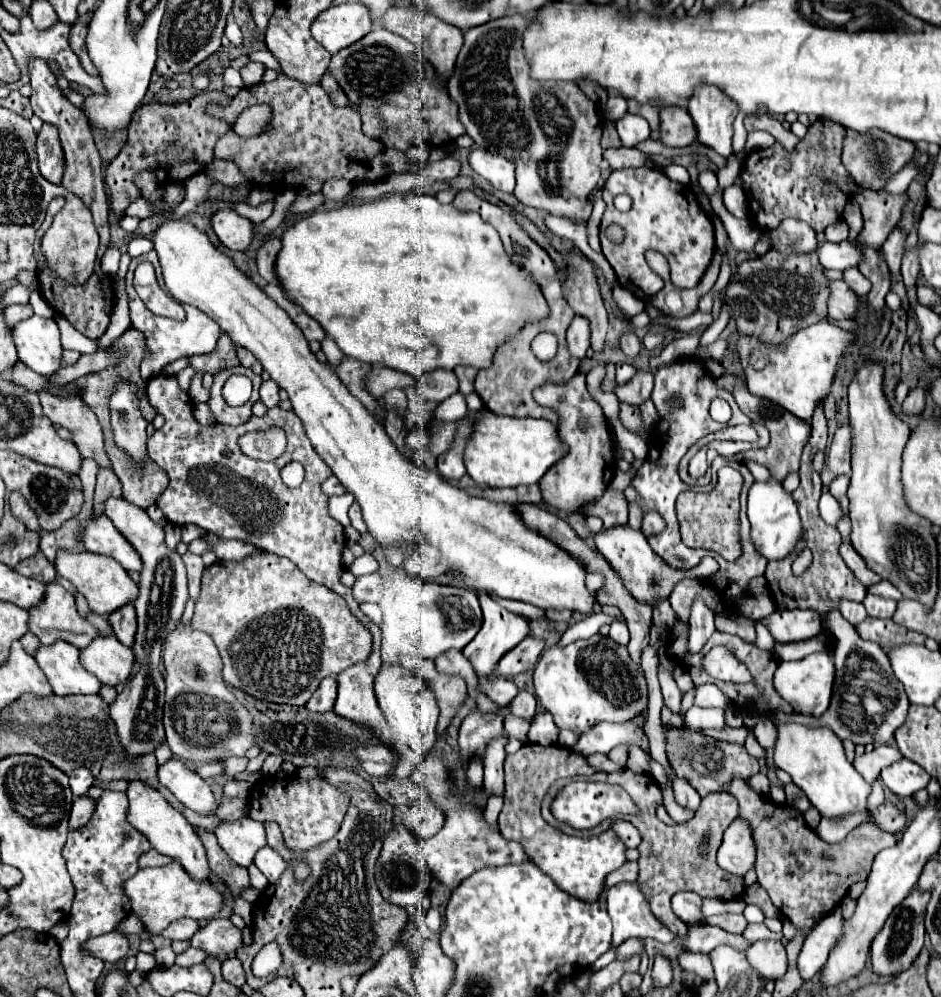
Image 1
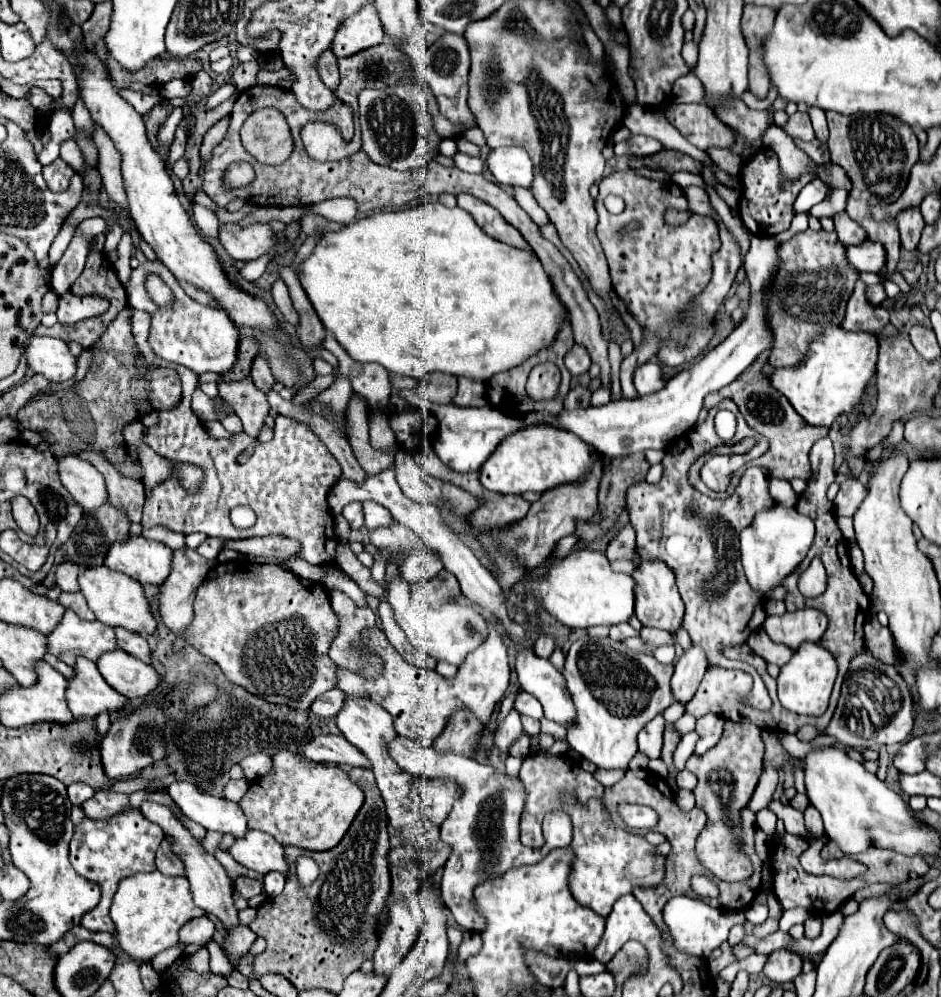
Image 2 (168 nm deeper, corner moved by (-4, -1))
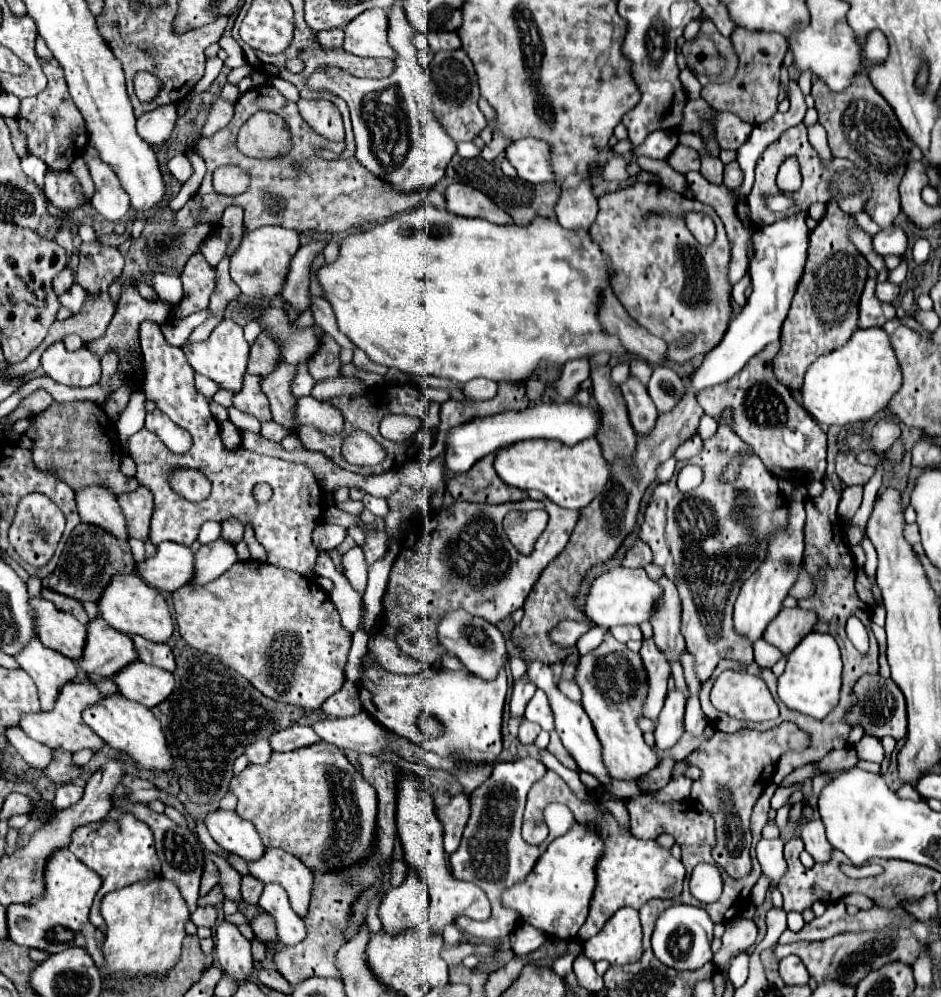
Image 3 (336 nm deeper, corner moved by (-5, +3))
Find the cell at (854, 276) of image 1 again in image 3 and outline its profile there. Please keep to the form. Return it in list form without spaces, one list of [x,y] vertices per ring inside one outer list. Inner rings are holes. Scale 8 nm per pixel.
[[[884,281],[884,283],[878,283],[876,287],[876,297],[884,303],[892,303],[896,297],[900,295],[900,287],[892,281]]]

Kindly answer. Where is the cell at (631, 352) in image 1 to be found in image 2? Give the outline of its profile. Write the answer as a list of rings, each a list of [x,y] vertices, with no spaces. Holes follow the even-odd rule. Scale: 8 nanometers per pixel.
[[[643,363],[635,369],[633,373],[635,377],[635,389],[637,393],[643,397],[643,395],[649,395],[649,393],[655,393],[663,387],[663,373],[661,373],[661,367],[657,363]]]

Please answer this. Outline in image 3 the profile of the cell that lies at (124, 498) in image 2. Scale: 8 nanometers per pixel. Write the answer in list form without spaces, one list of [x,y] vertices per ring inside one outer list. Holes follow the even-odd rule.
[[[138,487],[134,493],[118,497],[118,503],[128,521],[128,533],[134,539],[146,541],[150,535],[150,515],[154,511],[152,501],[154,501],[154,495],[150,495],[146,487]]]

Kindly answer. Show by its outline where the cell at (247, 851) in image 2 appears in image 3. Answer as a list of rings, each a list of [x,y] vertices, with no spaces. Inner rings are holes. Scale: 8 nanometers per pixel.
[[[266,849],[262,859],[248,863],[248,869],[262,883],[282,885],[288,893],[294,913],[302,919],[308,915],[314,875],[302,865],[302,861],[280,849]]]

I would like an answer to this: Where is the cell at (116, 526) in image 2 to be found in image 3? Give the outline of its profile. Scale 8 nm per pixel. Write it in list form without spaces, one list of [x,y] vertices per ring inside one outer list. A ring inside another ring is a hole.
[[[80,523],[72,531],[66,547],[62,549],[62,555],[54,573],[42,579],[42,587],[58,591],[80,603],[90,601],[98,605],[98,599],[102,597],[102,589],[106,589],[106,583],[110,583],[110,579],[120,573],[126,573],[126,575],[134,573],[134,559],[130,553],[130,545],[126,541],[114,539],[110,533],[106,533],[96,525]]]

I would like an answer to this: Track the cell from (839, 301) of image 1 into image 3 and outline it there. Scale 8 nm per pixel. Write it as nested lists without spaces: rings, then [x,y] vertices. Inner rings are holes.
[[[868,279],[864,293],[860,297],[860,319],[858,319],[858,327],[868,329],[868,327],[882,327],[886,321],[896,317],[896,311],[890,303],[882,303],[876,299],[874,295],[874,287],[876,281]]]

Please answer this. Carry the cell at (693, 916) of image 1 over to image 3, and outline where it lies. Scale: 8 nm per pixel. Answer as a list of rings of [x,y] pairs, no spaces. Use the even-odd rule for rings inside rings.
[[[672,905],[668,907],[656,921],[656,929],[652,933],[652,951],[660,963],[672,969],[700,969],[702,965],[712,961],[710,941],[712,941],[714,923],[708,913],[700,907],[692,905]]]

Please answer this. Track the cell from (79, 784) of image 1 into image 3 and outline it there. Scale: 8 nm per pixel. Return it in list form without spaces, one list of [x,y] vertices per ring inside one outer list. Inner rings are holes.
[[[74,783],[60,785],[58,791],[56,791],[56,797],[54,797],[54,801],[52,801],[52,807],[54,807],[56,811],[62,811],[62,809],[74,805],[74,803],[82,797],[82,791],[84,791],[84,789],[82,789],[80,785],[74,785]]]

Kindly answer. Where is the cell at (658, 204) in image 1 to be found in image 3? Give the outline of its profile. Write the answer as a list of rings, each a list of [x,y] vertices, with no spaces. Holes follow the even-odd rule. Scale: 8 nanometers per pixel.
[[[636,183],[630,189],[604,195],[598,199],[598,207],[600,211],[594,225],[590,227],[590,235],[602,247],[602,251],[608,253],[612,259],[614,265],[612,289],[618,301],[628,311],[628,315],[646,331],[668,343],[668,359],[674,363],[684,363],[694,359],[696,355],[706,355],[708,351],[712,351],[722,341],[722,335],[726,333],[732,315],[732,305],[730,305],[732,285],[728,283],[730,245],[726,239],[724,225],[716,215],[716,211],[710,205],[674,193],[662,187],[660,183]],[[686,211],[702,211],[712,217],[716,225],[716,239],[710,245],[700,245],[694,239],[694,235],[686,229],[682,219]],[[688,333],[692,333],[694,339],[690,345],[684,345],[682,339]]]

